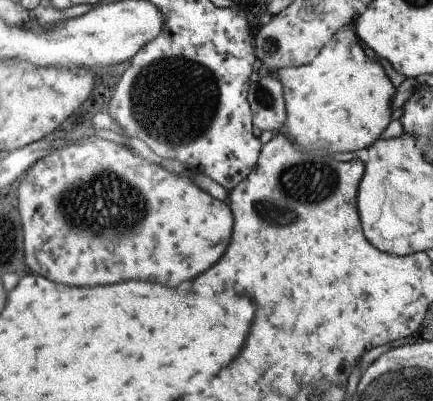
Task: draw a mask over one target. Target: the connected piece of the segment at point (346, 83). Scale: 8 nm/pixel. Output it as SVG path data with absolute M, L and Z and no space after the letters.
M344 27L337 31L318 52L316 59L306 66L283 67L277 71L283 85L287 118L288 137L302 145L302 149L326 149L332 153L358 151L369 148L392 121L392 100L397 87L390 83L379 61L366 56L363 43L354 28Z

